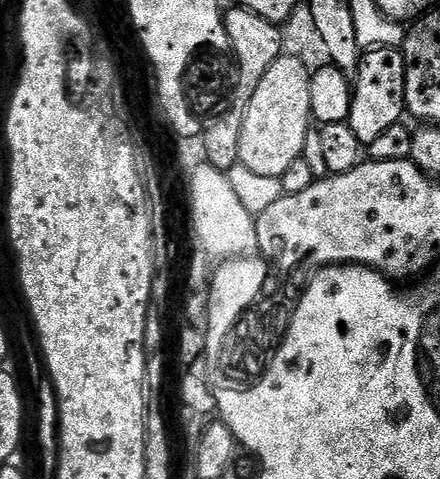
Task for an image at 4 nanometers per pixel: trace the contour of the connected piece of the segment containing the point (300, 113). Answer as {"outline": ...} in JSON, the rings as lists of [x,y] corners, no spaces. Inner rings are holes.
{"outline":[[[281,55],[278,59],[274,59],[274,63],[270,63],[270,71],[262,75],[262,83],[258,83],[258,88],[254,91],[250,103],[244,108],[239,164],[250,167],[250,171],[255,171],[258,175],[280,178],[289,169],[290,163],[294,163],[304,155],[306,135],[314,125],[310,111],[312,74],[313,72],[307,70],[306,64],[298,58]]]}

